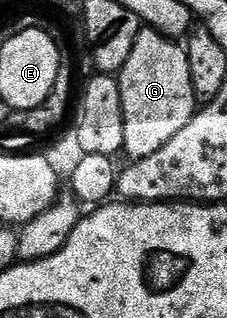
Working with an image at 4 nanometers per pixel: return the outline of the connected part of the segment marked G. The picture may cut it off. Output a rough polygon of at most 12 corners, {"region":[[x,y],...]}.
{"region":[[141,29],[118,75],[135,160],[198,109],[187,49]]}

